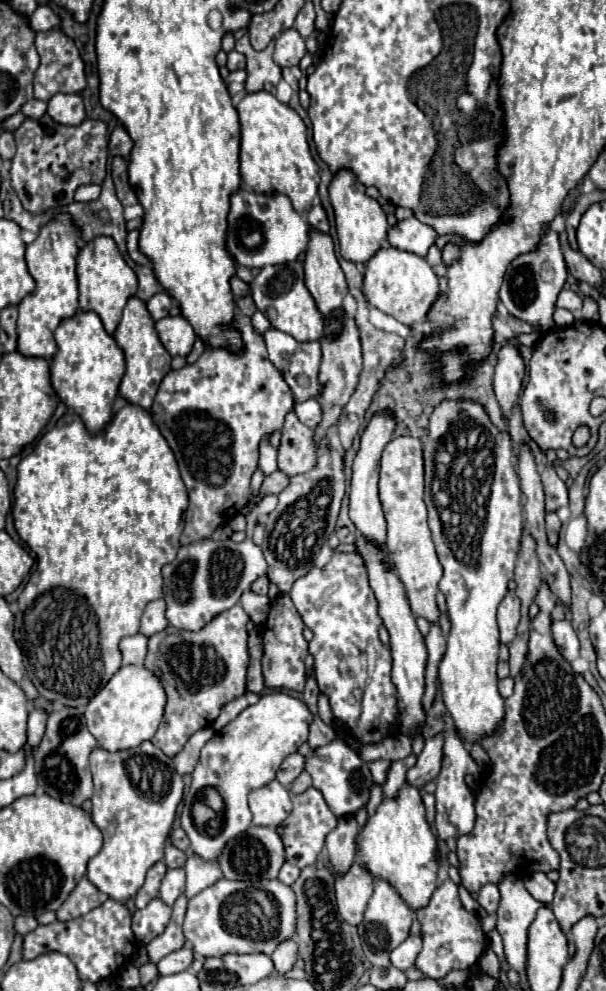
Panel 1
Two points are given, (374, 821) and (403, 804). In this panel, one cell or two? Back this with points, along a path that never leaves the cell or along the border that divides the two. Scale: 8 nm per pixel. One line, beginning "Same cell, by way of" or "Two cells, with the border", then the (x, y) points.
Same cell, by way of (393, 825)

